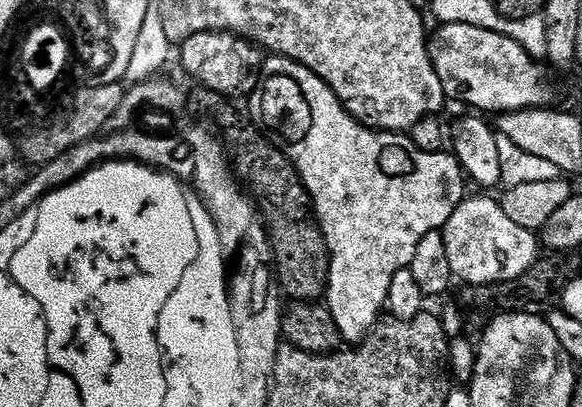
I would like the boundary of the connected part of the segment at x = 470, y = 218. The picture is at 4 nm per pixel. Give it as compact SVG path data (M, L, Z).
M478 194L482 196L471 195L463 199L461 204L456 206L452 218L448 218L446 227L441 229L444 250L447 252L448 265L451 267L453 275L463 285L466 286L499 286L498 284L509 285L511 282L521 278L533 264L538 263L540 259L540 240L533 232L529 232L524 226L516 226L508 214L504 214L501 203L494 200L493 195Z

